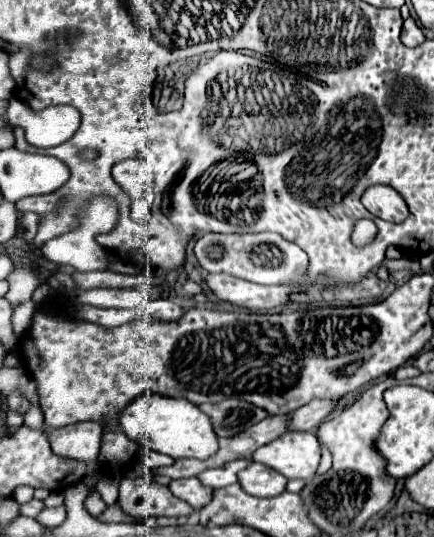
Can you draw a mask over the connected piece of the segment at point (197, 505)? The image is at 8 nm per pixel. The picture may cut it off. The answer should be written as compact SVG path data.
M177 479L171 481L169 489L173 491L175 497L187 501L193 509L201 509L205 507L205 503L209 503L213 499L213 487L205 487L199 479Z

